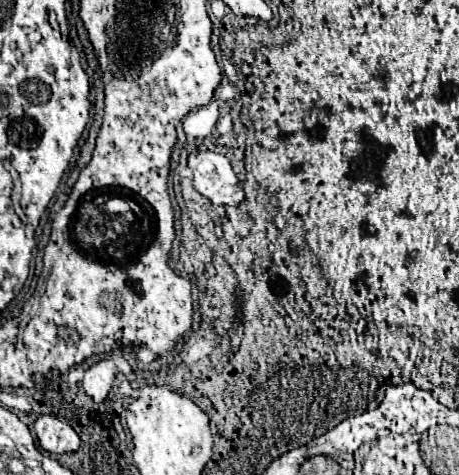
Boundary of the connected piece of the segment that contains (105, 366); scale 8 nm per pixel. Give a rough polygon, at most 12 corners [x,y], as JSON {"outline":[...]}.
{"outline":[[113,360],[93,364],[83,376],[83,390],[103,402],[113,386]]}

